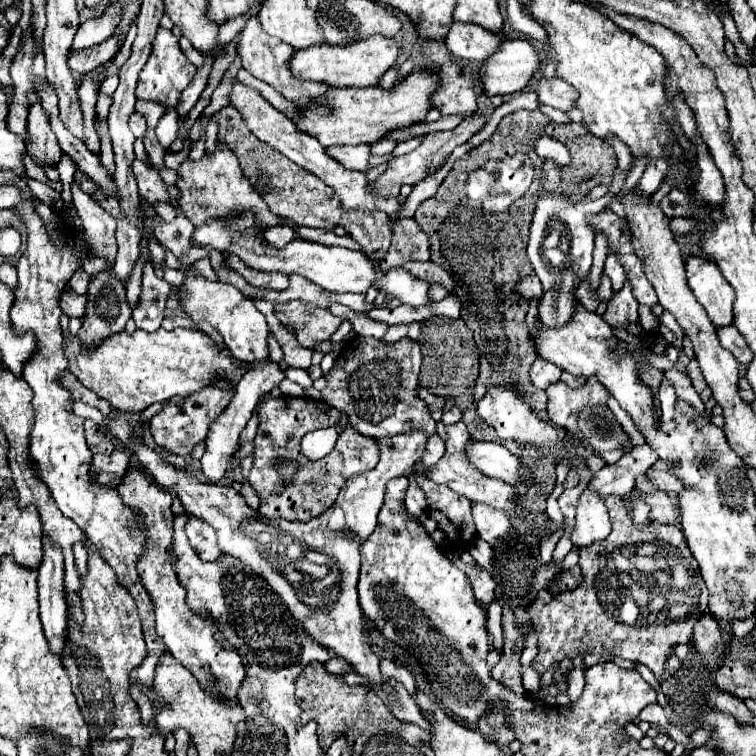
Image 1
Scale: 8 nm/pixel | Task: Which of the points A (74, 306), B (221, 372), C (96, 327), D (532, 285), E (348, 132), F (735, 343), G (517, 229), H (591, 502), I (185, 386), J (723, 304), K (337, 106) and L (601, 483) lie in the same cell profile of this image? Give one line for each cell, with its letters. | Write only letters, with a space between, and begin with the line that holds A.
A
B I
C
D
E K
F
G
H
J
L

